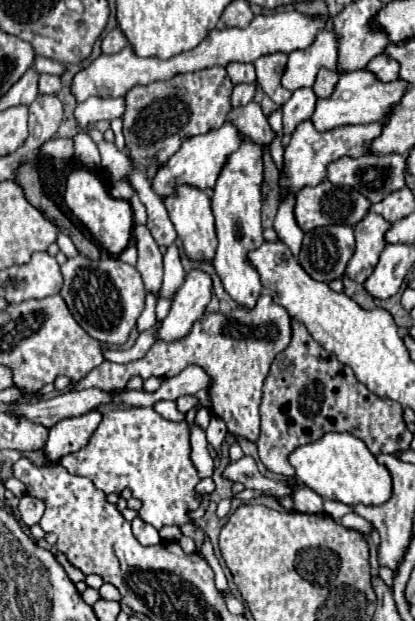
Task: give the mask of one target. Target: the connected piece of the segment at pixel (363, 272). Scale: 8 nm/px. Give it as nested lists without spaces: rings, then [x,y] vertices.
[[[368,213],[356,227],[356,249],[354,255],[350,257],[348,265],[346,265],[346,277],[356,281],[356,283],[364,283],[370,273],[374,271],[378,257],[382,253],[382,249],[386,247],[384,241],[384,233],[388,231],[390,223],[376,215],[376,213]]]

